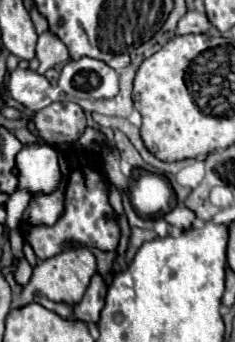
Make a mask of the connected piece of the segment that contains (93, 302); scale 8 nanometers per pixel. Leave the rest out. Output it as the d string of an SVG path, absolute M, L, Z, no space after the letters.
M96 273L94 279L90 281L82 301L74 307L72 319L80 319L80 321L86 321L86 323L90 323L90 321L96 323L100 319L100 311L104 307L106 291L108 291L108 287L106 287L104 277L100 273Z

